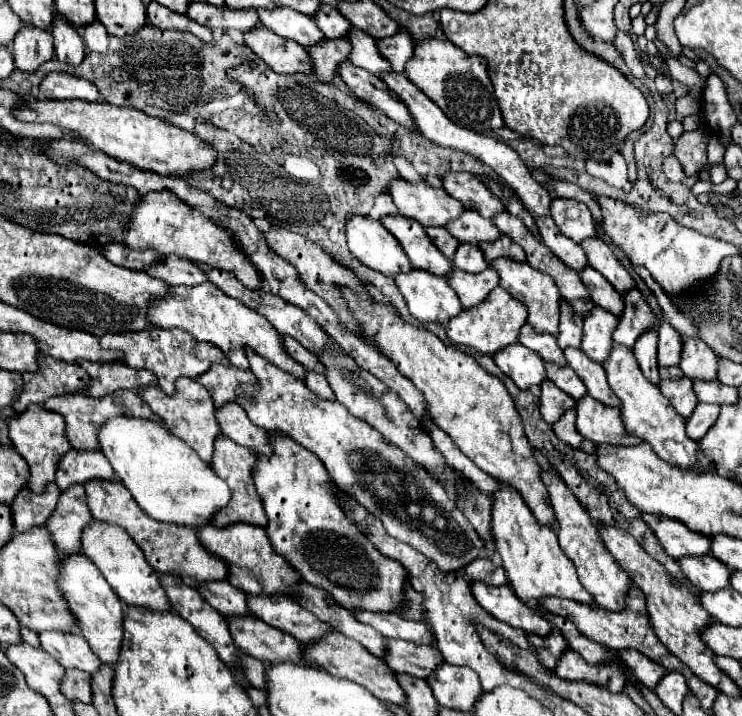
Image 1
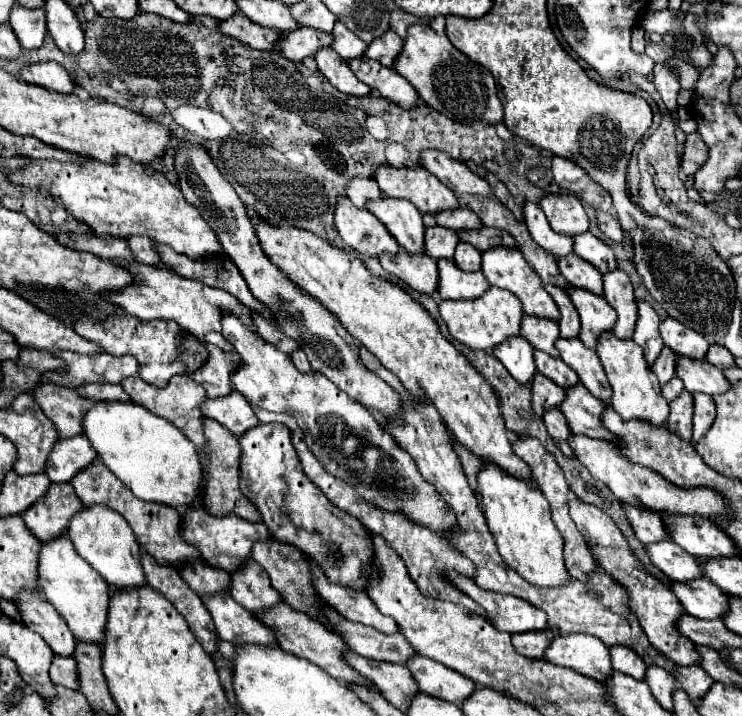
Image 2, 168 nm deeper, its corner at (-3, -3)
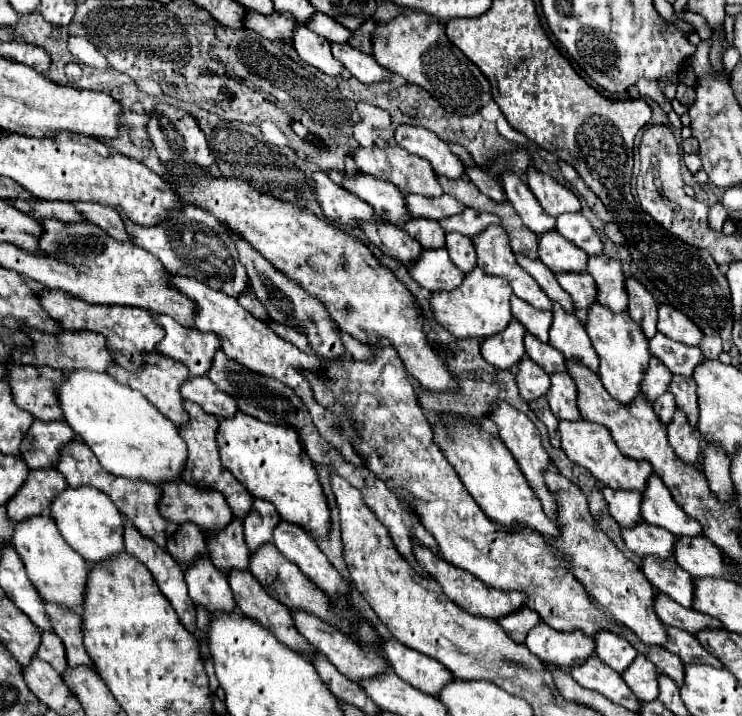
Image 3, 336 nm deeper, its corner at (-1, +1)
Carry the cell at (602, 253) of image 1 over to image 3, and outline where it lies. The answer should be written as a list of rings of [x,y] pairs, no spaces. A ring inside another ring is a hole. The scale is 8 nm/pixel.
[[[564,214],[556,218],[556,230],[570,242],[574,242],[578,248],[582,248],[588,256],[602,254],[602,240],[598,232],[592,228],[592,224],[580,214]]]

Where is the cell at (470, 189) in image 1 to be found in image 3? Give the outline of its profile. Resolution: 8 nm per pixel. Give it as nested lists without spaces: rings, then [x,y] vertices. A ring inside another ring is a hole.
[[[398,126],[394,132],[394,138],[398,146],[408,150],[410,154],[416,154],[424,160],[428,160],[438,176],[458,180],[466,178],[464,166],[456,154],[448,148],[444,140],[440,140],[434,132],[426,128],[414,128],[414,126]]]

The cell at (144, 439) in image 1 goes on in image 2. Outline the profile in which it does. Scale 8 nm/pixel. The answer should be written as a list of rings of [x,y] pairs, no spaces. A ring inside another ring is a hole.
[[[96,402],[96,404],[84,414],[84,418],[82,418],[82,430],[84,430],[86,438],[90,440],[90,444],[94,446],[94,450],[98,452],[98,458],[100,458],[100,460],[108,466],[108,470],[110,470],[118,480],[122,480],[122,482],[134,492],[134,496],[138,496],[140,500],[162,502],[162,504],[168,504],[168,506],[174,506],[174,508],[182,508],[182,506],[190,506],[190,504],[198,498],[198,492],[200,492],[200,488],[202,488],[202,466],[200,466],[200,460],[198,460],[198,452],[196,452],[194,444],[192,444],[174,424],[170,424],[168,420],[164,420],[164,418],[160,418],[160,416],[154,416],[150,410],[138,406],[136,402]]]

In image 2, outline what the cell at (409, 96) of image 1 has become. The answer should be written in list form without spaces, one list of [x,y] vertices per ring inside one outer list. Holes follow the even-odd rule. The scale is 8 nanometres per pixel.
[[[366,56],[348,60],[350,70],[358,80],[368,84],[372,90],[378,90],[380,96],[396,102],[404,110],[412,110],[414,106],[420,104],[420,98],[414,88],[398,74],[394,68],[386,68]]]

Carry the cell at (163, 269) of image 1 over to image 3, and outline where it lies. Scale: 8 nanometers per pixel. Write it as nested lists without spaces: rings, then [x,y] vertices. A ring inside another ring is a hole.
[[[74,204],[74,206],[86,216],[88,222],[98,224],[114,240],[118,240],[118,242],[130,240],[130,234],[126,232],[126,226],[124,226],[124,220],[114,208],[104,208],[100,204]]]

